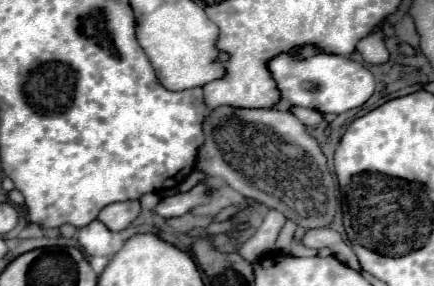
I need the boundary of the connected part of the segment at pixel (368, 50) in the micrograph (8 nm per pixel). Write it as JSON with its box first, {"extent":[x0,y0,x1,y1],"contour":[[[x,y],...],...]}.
{"extent":[357,29,389,63],"contour":[[[373,29],[367,37],[363,37],[357,45],[357,51],[365,57],[367,63],[385,63],[389,59],[389,51],[383,45],[379,29]]]}

